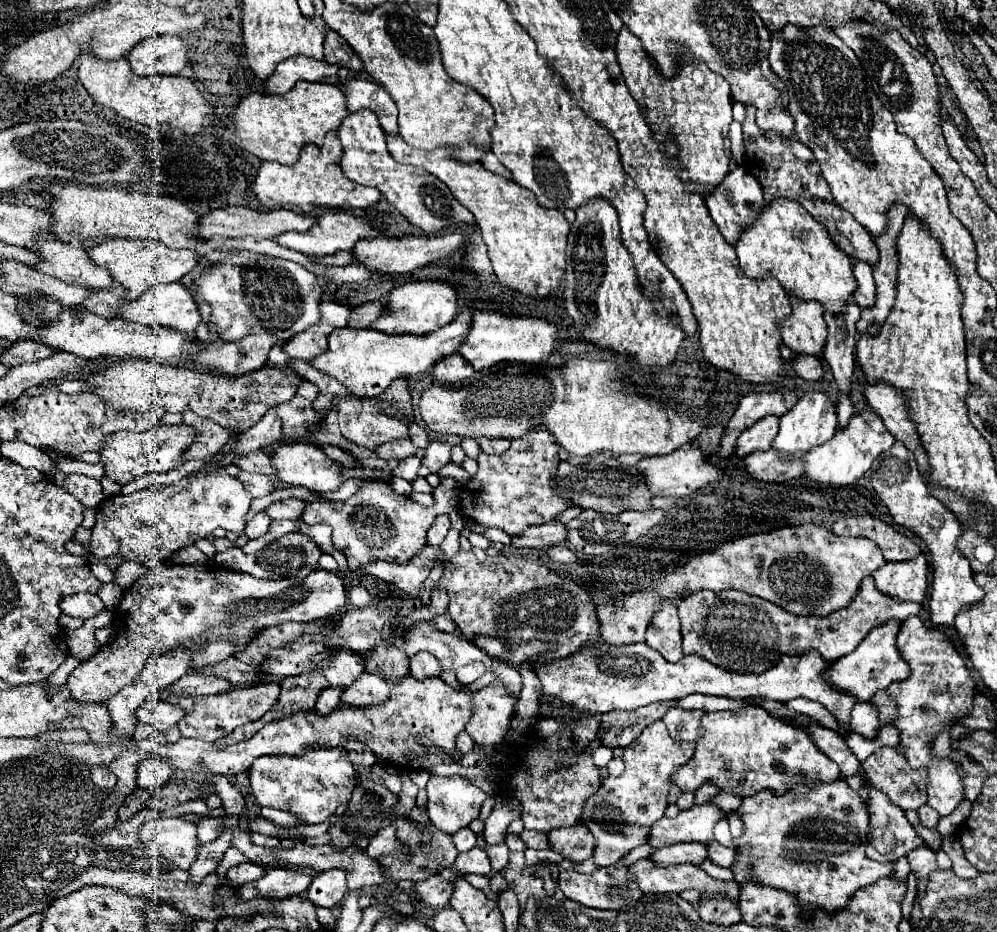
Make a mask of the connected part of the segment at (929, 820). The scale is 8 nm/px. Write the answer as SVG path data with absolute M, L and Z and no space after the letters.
M923 805L923 807L919 807L919 819L921 819L921 825L923 827L929 827L929 829L933 829L933 827L937 827L937 823L939 823L939 813L935 811L935 809L931 809L929 805Z

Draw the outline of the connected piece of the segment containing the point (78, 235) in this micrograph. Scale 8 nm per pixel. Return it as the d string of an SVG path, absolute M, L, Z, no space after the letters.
M53 183L47 189L53 197L51 203L51 215L55 221L53 235L59 241L75 243L75 239L87 239L87 237L127 237L127 239L155 239L167 247L173 249L193 249L197 255L205 257L213 251L235 251L235 249L247 249L261 255L273 255L279 259L289 259L307 271L315 273L317 277L323 277L327 265L317 263L313 257L305 253L297 253L293 249L281 247L273 239L227 239L227 237L211 237L211 239L199 239L193 235L199 225L199 215L191 211L185 203L171 199L171 197L155 197L155 195L143 195L143 193L129 193L121 187L75 187L73 183Z

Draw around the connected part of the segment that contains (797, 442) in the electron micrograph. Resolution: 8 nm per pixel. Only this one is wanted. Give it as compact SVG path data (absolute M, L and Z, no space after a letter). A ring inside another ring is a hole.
M811 391L805 393L797 405L787 411L781 417L781 429L773 441L773 449L777 449L781 455L795 455L795 457L803 457L811 447L825 443L827 439L831 439L837 431L837 409L835 403L819 391Z

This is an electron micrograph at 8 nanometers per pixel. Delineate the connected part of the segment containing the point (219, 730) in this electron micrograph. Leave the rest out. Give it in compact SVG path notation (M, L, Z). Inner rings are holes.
M261 683L249 689L231 689L219 695L203 695L203 697L183 697L181 693L171 693L167 689L161 691L163 699L171 705L177 705L185 711L185 717L179 721L179 729L183 737L195 737L203 741L217 741L233 733L235 727L245 725L249 721L261 719L279 699L277 683Z

